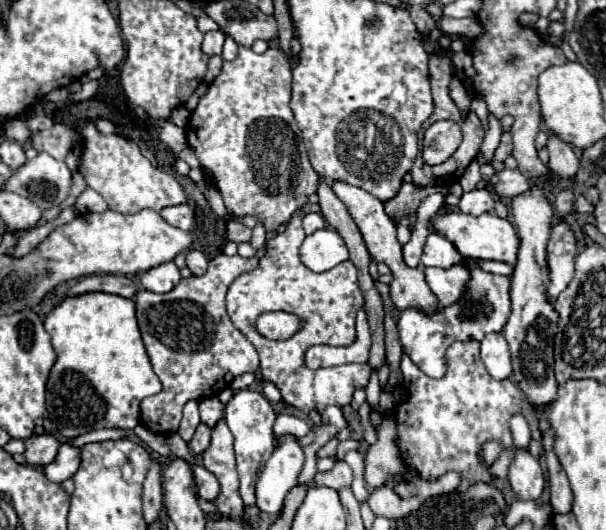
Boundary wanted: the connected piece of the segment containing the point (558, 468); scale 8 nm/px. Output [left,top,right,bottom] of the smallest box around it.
[542,431,572,513]

